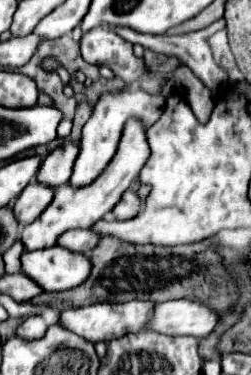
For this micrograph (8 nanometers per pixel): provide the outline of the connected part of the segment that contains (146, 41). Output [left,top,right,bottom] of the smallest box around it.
[111,18,227,89]

